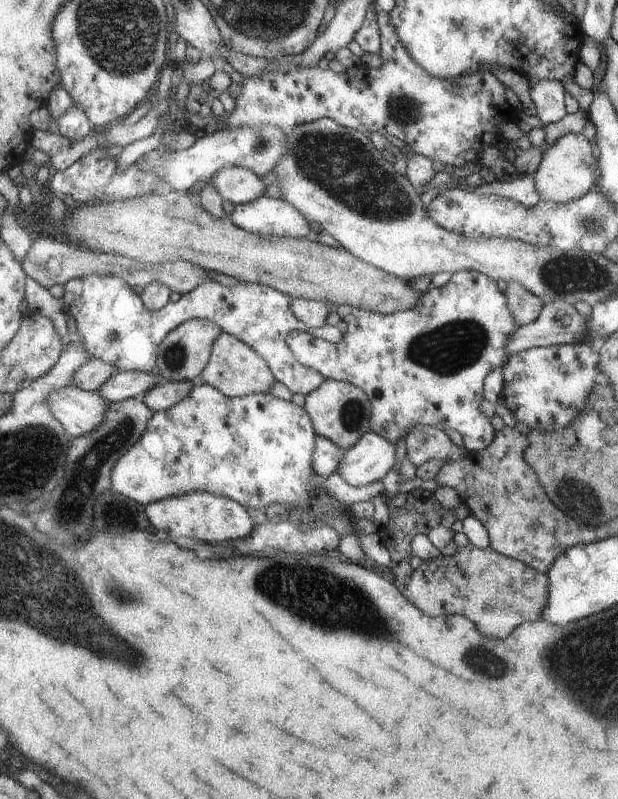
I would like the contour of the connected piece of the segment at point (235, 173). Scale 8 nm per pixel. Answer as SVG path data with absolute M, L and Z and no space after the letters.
M243 167L220 168L212 176L213 186L222 200L242 205L263 196L266 185L259 176Z

